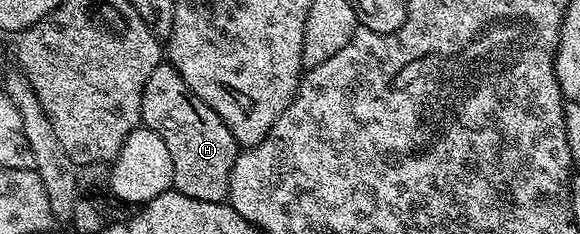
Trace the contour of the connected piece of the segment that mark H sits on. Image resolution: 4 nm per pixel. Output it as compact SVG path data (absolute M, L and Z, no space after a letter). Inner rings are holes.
M162 62L150 74L142 94L140 118L143 127L156 131L166 142L174 162L172 188L198 202L223 204L230 190L230 174L238 155L238 145L230 134L226 122L202 102L186 86L186 82L171 64Z

